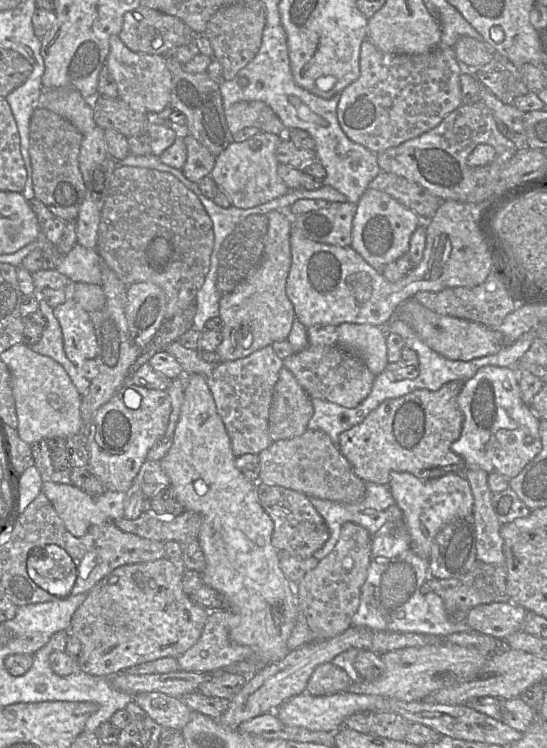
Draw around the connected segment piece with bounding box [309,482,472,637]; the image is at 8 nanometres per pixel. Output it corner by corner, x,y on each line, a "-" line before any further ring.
365,482
364,496
354,504
309,498
324,518
330,532
324,546
313,554
318,561
333,550
339,540
341,527
346,522
364,527
371,536
368,576
362,587
359,608
352,618
352,626
375,631
413,632
441,637
472,630
466,622
456,622
449,618
439,595
434,592
422,593
423,585
431,579
429,560
420,557
412,549
411,536
403,512
388,485

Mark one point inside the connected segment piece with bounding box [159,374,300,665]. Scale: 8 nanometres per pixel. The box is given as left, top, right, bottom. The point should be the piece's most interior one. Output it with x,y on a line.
242,565

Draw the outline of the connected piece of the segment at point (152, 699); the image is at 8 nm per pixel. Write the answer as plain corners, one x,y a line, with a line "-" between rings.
161,692
140,693
133,701
163,729
181,731
191,719
192,710
180,698

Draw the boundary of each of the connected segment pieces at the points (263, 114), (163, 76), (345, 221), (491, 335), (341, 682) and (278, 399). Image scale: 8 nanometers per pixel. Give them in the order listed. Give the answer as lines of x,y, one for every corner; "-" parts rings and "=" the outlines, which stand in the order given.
241,101
224,110
226,122
232,135
244,128
255,127
285,137
289,131
271,107
262,101
=
112,35
109,42
110,50
105,65
116,82
118,97
134,110
145,114
158,114
169,106
172,76
165,56
133,52
119,35
=
329,203
328,207
293,217
293,226
314,242
346,247
351,245
352,223
357,204
=
414,297
400,305
396,316
405,320
429,348
449,360
470,361
494,355
504,346
504,337
496,328
437,314
420,304
=
327,662
316,667
308,680
305,692
313,696
347,692
352,683
342,668
=
283,366
275,384
268,418
272,441
300,436
313,416
311,398
294,375

